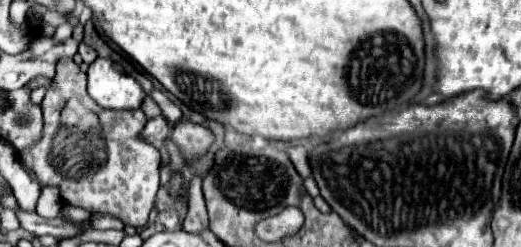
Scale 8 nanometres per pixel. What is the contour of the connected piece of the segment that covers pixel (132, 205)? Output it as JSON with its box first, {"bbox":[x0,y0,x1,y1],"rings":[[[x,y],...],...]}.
{"bbox":[21,59,159,227],"rings":[[[61,59],[41,103],[43,135],[21,155],[21,163],[45,187],[57,187],[65,203],[91,213],[111,213],[125,225],[143,227],[159,189],[159,151],[141,139],[147,117],[137,111],[101,109],[87,93],[87,75],[73,59]]]}

